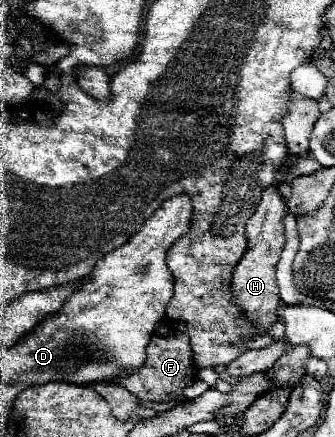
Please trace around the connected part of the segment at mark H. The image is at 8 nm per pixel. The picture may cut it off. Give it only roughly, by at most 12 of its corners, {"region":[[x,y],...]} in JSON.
{"region":[[268,187],[246,225],[234,301],[262,329],[278,319],[274,267],[288,215]]}

